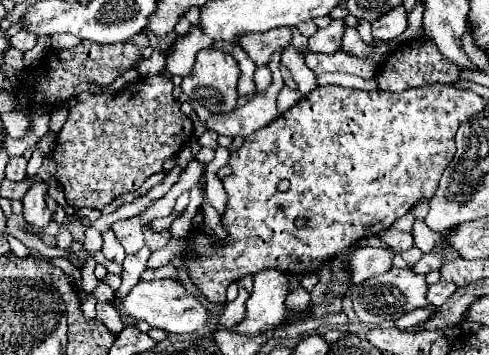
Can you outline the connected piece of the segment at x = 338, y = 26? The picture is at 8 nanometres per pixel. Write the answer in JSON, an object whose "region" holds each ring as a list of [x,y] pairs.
{"region":[[[335,19],[327,27],[318,29],[317,33],[309,39],[311,51],[317,51],[317,53],[335,53],[341,47],[345,29],[347,29],[345,19]]]}

